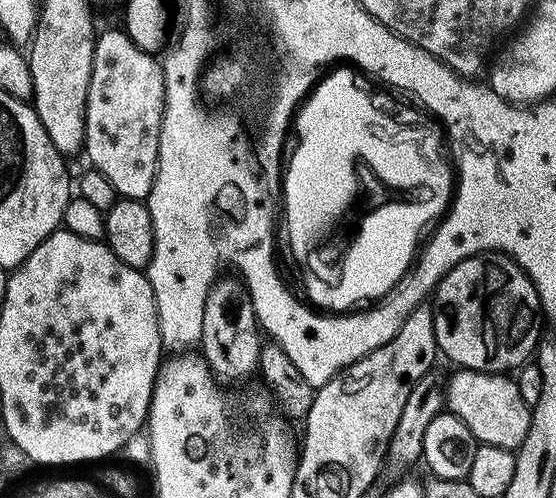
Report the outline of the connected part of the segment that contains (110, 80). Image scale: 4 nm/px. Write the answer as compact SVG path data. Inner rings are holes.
M127 34L112 35L95 48L92 80L89 81L86 153L92 158L91 170L106 177L124 197L144 197L151 192L158 173L162 125L167 108L166 70L161 60L150 57L134 45Z

